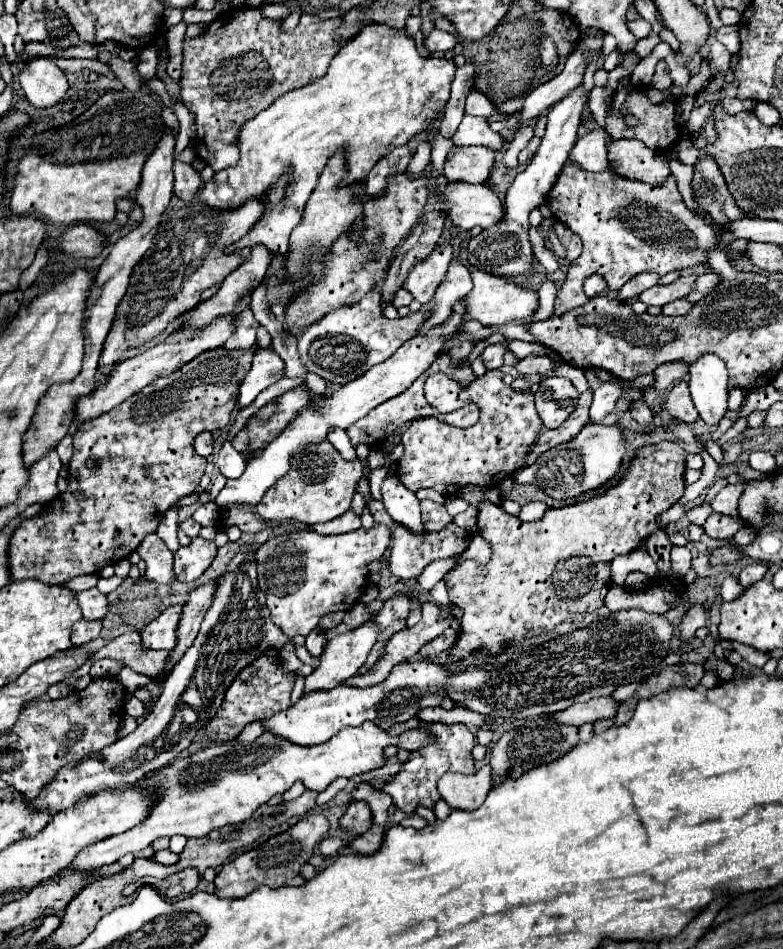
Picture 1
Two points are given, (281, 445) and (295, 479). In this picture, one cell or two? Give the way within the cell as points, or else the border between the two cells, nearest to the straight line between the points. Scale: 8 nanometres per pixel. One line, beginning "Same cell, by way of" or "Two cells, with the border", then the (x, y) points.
Two cells, with the border (270, 489), (280, 478), (283, 478), (288, 473), (292, 458), (298, 452), (301, 452), (301, 449), (306, 449), (311, 445)

